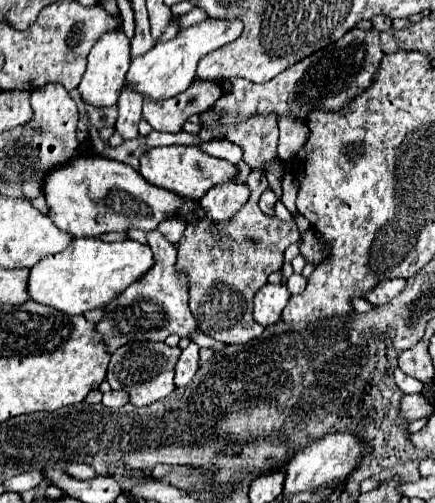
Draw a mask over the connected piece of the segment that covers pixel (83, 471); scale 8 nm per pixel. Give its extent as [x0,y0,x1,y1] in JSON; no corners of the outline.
[64,464,96,480]

